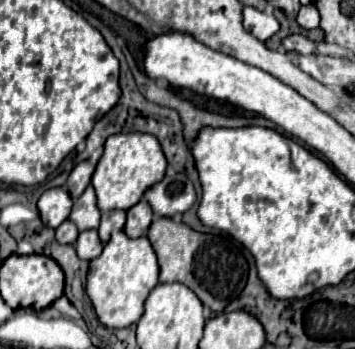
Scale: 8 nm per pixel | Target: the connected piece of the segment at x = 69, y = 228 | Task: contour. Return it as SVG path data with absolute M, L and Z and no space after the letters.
M63 221L59 227L57 227L57 241L59 243L75 243L77 241L77 235L79 235L79 231L77 231L77 227L75 227L75 223L73 221Z

